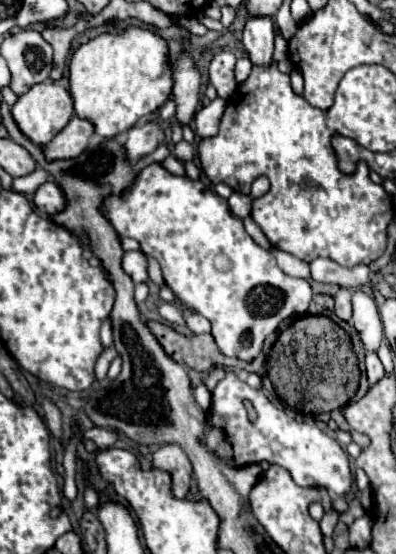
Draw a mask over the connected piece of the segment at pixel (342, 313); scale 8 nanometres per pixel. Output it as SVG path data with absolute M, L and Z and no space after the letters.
M340 289L336 295L336 315L342 319L342 321L350 321L350 315L352 315L352 295L348 289Z

